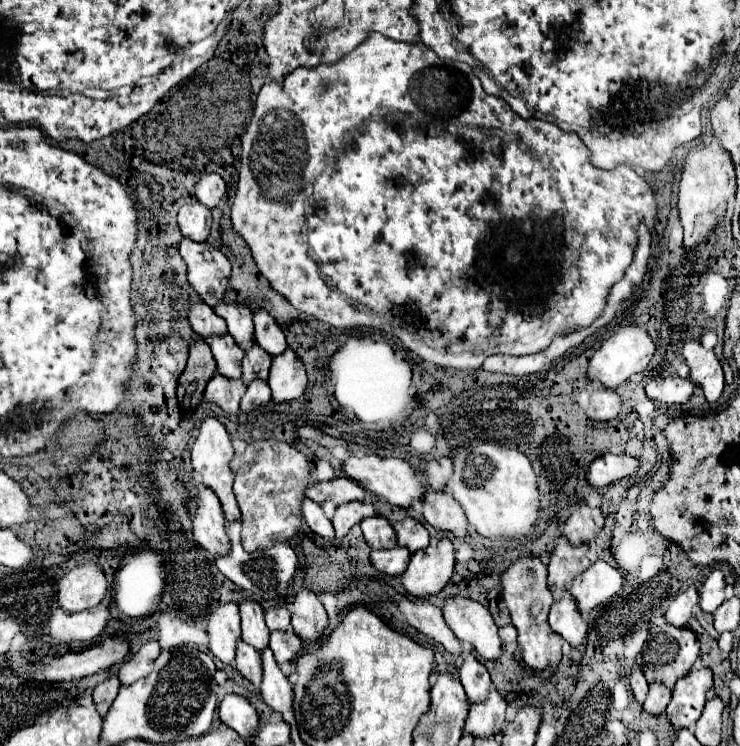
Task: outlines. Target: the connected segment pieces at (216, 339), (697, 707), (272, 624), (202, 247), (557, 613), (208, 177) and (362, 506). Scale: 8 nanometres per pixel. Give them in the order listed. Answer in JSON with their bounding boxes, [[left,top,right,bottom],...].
[[207,336,245,378],[667,668,713,730],[265,606,291,630],[179,238,231,306],[549,590,587,646],[195,174,225,208],[331,502,375,538]]

